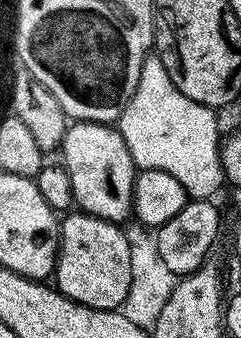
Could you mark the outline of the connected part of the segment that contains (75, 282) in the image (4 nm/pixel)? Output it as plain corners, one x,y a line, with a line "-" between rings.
81,210
63,215
58,229
58,264
53,279
58,291
84,306
105,312
121,309
132,283
131,255
125,231
113,220

